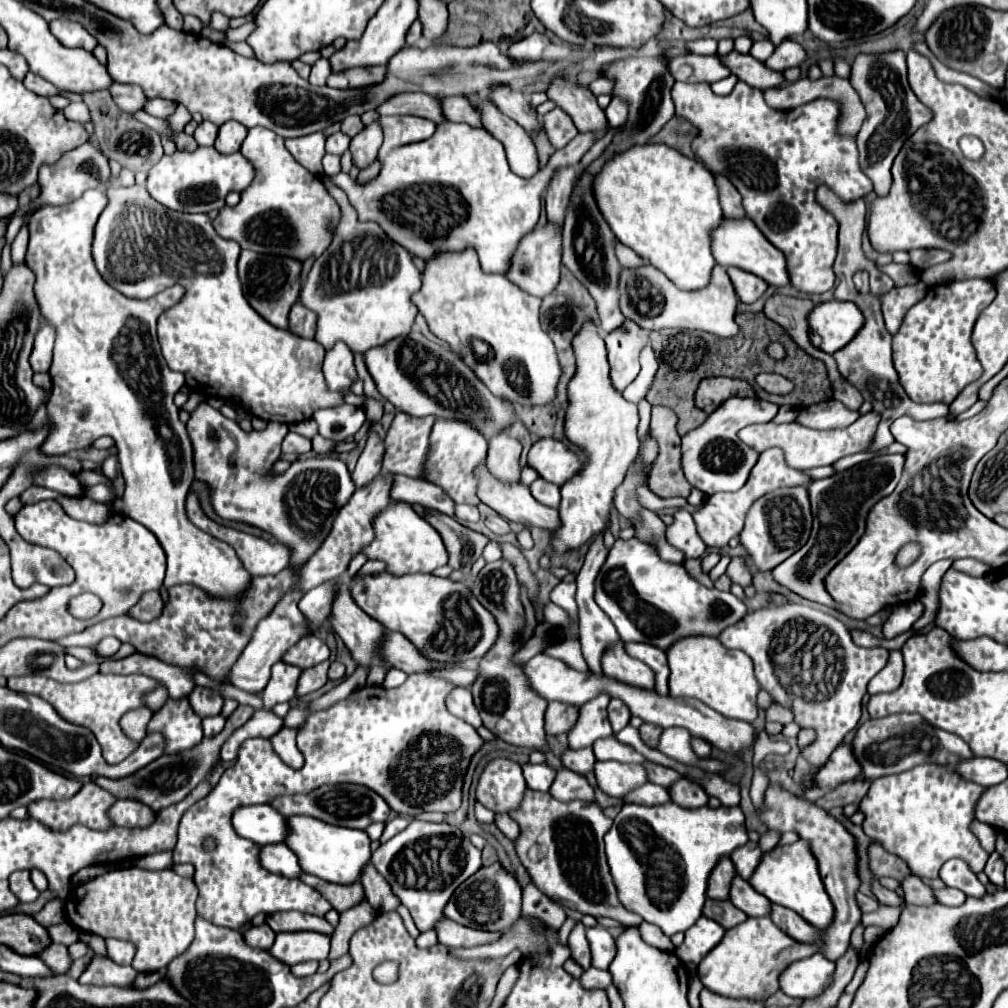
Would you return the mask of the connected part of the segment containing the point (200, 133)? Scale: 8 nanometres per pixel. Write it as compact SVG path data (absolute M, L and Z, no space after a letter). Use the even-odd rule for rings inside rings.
M202 121L194 131L194 139L198 141L198 145L214 145L216 135L218 135L218 125L210 121Z

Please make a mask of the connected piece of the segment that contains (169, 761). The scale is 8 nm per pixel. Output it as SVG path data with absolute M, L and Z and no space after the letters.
M238 705L238 709L228 717L226 727L222 729L220 735L212 737L212 739L202 739L202 743L190 751L178 753L178 755L162 755L156 761L152 761L150 765L146 765L144 769L136 771L134 775L114 781L114 779L106 779L106 777L96 777L94 783L106 791L110 791L112 795L116 795L118 799L134 799L140 803L146 803L148 807L152 807L154 811L160 811L164 807L170 807L178 801L182 801L198 783L202 783L206 779L206 775L210 773L210 769L214 769L214 765L220 759L220 747L222 743L234 733L234 729L238 729L240 725L244 725L254 713L254 707L250 705Z

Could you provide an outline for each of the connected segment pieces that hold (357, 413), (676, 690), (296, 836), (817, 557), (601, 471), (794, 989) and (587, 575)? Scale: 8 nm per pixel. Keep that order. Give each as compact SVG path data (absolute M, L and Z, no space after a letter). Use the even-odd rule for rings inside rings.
M340 405L340 407L328 407L318 409L314 413L314 421L320 427L320 435L334 441L344 441L344 437L354 435L366 421L364 409L354 405Z
M690 637L674 643L666 655L670 665L670 697L698 699L730 719L742 719L748 723L758 719L756 695L760 685L754 677L752 659L744 651L726 649L712 637Z
M306 815L290 817L288 825L290 825L290 833L286 837L286 845L298 855L298 861L304 873L310 873L324 881L340 883L340 885L350 885L360 881L364 867L372 859L370 837L366 831L328 825L328 823L322 823L320 819L306 817Z
M882 453L882 455L878 455L866 463L860 463L852 469L840 471L840 473L826 477L826 479L812 481L808 485L810 501L812 501L812 515L814 515L812 535L800 551L796 551L784 563L780 563L778 567L772 569L774 581L804 599L810 599L820 605L836 609L838 603L834 603L834 599L830 599L830 593L826 591L824 579L836 567L836 563L862 537L866 515L870 513L870 509L882 497L890 495L896 489L900 475L902 475L902 467L904 467L904 455Z
M592 323L582 327L582 331L574 337L574 355L578 365L576 375L568 385L570 407L566 411L566 437L584 449L584 457L588 461L582 475L576 475L560 489L560 527L552 533L550 545L554 555L582 547L606 527L614 503L614 491L622 485L622 479L626 477L626 471L630 469L640 447L636 437L638 409L612 385L608 377L604 339Z
M814 953L810 959L800 959L790 965L780 977L780 989L798 999L816 999L830 987L834 975L834 961L822 953Z
M598 535L596 541L592 541L590 551L586 555L586 561L584 561L584 567L580 569L580 573L576 577L576 585L578 585L576 603L578 603L578 609L580 609L581 651L586 663L588 663L588 667L590 667L590 671L596 673L596 675L602 675L602 655L606 653L606 649L610 649L612 645L616 645L620 641L620 635L618 635L616 627L610 623L608 615L604 615L604 611L594 601L594 581L596 581L596 575L598 575L600 567L606 561L606 555L608 555L608 549L602 543L602 535Z

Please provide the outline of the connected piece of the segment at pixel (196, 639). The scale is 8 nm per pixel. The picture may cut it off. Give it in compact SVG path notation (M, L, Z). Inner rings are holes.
M382 471L372 483L358 487L356 493L350 497L350 501L342 507L338 513L332 531L328 533L326 541L320 545L320 549L300 565L300 569L286 567L278 575L266 575L266 577L254 577L250 583L250 589L246 591L246 597L242 601L226 601L226 599L212 599L206 595L202 589L194 585L178 585L172 587L170 601L164 607L164 613L150 621L150 623L132 623L128 615L122 617L112 617L106 621L100 621L92 627L88 627L82 633L74 633L68 637L58 639L56 643L62 647L92 647L96 645L102 637L114 635L120 641L132 643L138 653L144 655L158 655L158 659L164 659L168 663L176 663L180 667L198 667L202 673L208 677L216 677L220 681L226 681L226 673L230 671L230 663L238 659L242 653L242 647L250 641L250 635L254 633L258 621L266 617L274 605L282 599L286 591L292 587L298 587L302 593L308 589L318 587L322 581L330 581L340 577L350 559L374 539L372 531L372 519L378 515L388 505L388 493L394 483L394 473Z

